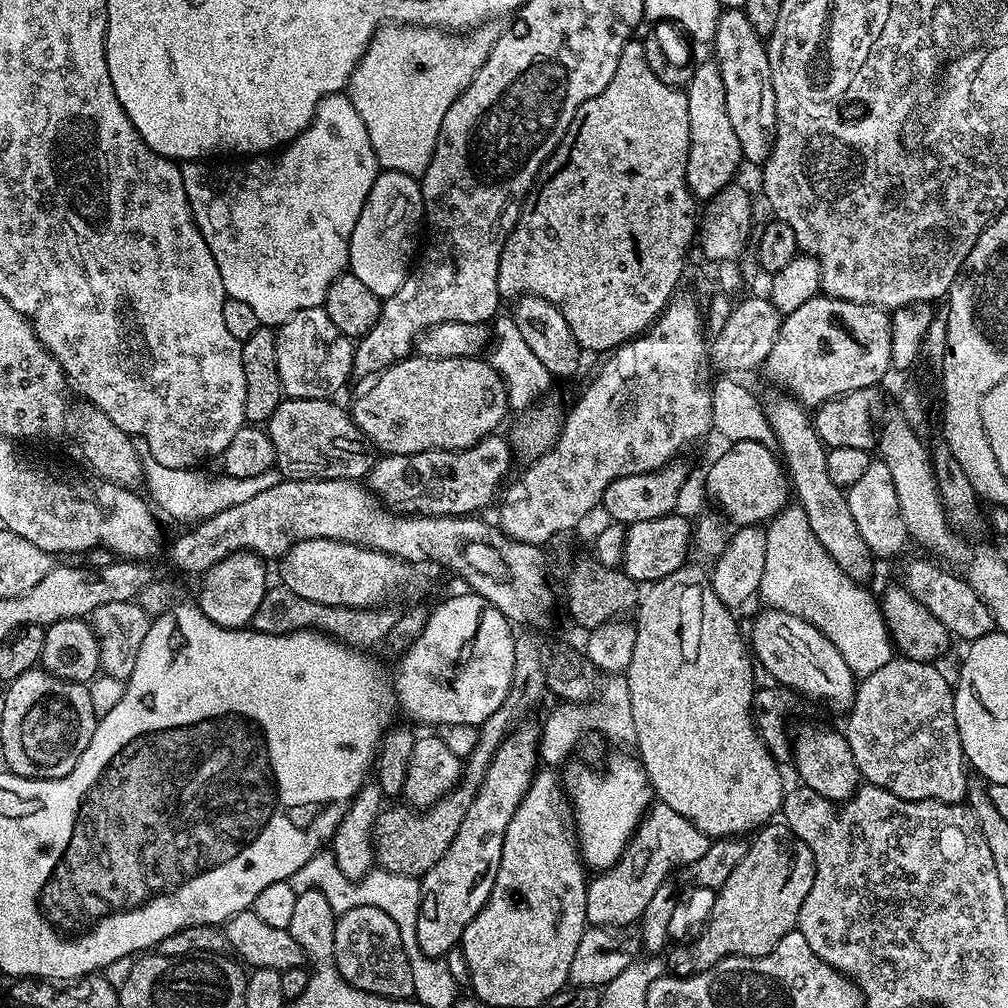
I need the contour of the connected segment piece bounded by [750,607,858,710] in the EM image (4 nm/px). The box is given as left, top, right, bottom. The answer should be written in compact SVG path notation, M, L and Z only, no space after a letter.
M769 607L763 611L752 624L752 636L750 632L750 651L755 663L759 667L761 664L776 679L773 681L777 685L791 688L801 697L809 696L812 700L825 700L836 708L851 709L858 680L852 675L850 666L846 666L846 658L838 654L834 642L794 614Z

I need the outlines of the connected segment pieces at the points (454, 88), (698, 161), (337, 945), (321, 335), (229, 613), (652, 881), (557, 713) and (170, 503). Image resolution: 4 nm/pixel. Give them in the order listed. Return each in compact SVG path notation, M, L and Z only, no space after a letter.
M485 22L467 34L453 34L447 30L414 24L389 24L377 30L366 54L348 80L346 95L354 102L358 118L362 118L366 125L370 146L374 146L374 154L381 169L401 171L402 174L417 178L423 176L436 149L438 130L442 130L442 118L446 118L446 110L450 110L450 106L454 106L456 99L468 89L496 44L498 32L492 26Z
M708 58L692 68L686 95L690 110L690 152L686 162L686 182L697 201L707 202L733 183L735 176L732 175L739 170L744 160L742 146L727 114L726 91L715 59Z
M354 906L354 910L339 913L334 926L332 956L336 960L336 971L358 990L391 1000L414 997L414 974L410 974L410 958L402 946L402 934L386 910L378 910L378 906Z
M323 306L298 310L284 324L275 329L278 346L278 378L284 387L285 397L293 400L326 400L335 397L336 391L353 375L353 341L326 314Z
M235 552L228 555L222 562L203 573L200 592L196 598L197 607L212 622L223 628L247 627L270 587L265 564L265 559L254 552Z
M661 802L653 803L644 813L626 850L612 868L603 869L588 880L586 918L598 928L627 928L635 925L650 903L650 898L668 879L675 868L690 866L706 854L710 838L686 818Z
M612 674L605 677L598 692L598 701L570 703L561 701L557 707L552 709L547 716L537 743L537 755L539 761L550 768L556 768L558 764L563 765L570 757L572 750L582 742L584 736L589 732L598 732L604 735L609 742L616 744L615 749L628 755L637 755L638 734L635 733L634 714L631 713L630 686L628 679L622 674Z
M147 454L141 455L140 461L144 471L142 484L145 489L148 487L147 495L151 503L157 509L160 507L170 519L185 520L185 525L188 526L210 518L214 514L222 514L222 510L230 510L230 506L238 506L241 502L255 498L257 494L262 494L262 490L270 490L270 486L278 486L278 482L282 479L280 469L277 467L254 478L234 478L223 474L207 476L206 473L200 472L204 470L162 466L158 458Z

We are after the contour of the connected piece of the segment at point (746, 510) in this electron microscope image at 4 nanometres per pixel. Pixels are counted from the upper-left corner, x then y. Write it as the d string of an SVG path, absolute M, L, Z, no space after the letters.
M735 442L709 466L708 496L729 521L733 520L733 525L763 525L789 503L790 481L781 461L771 451L769 445L760 442Z

